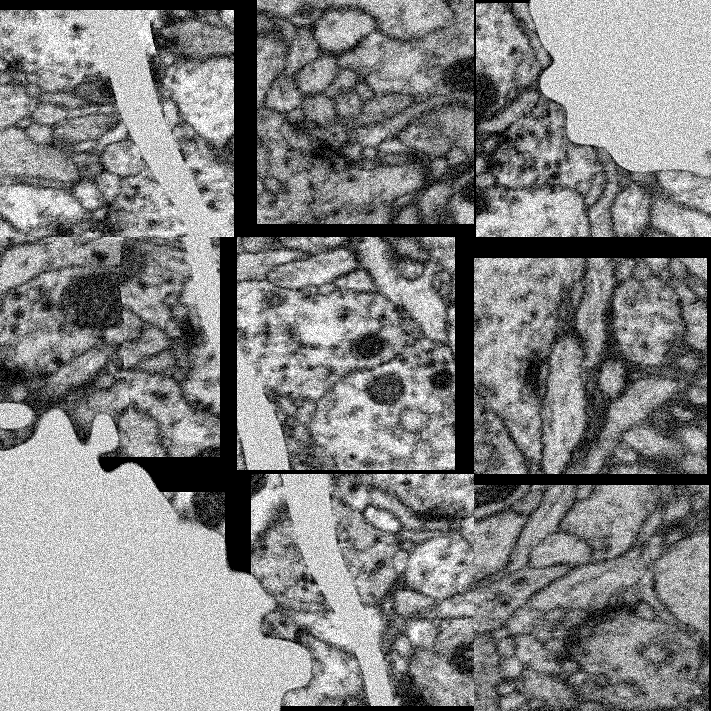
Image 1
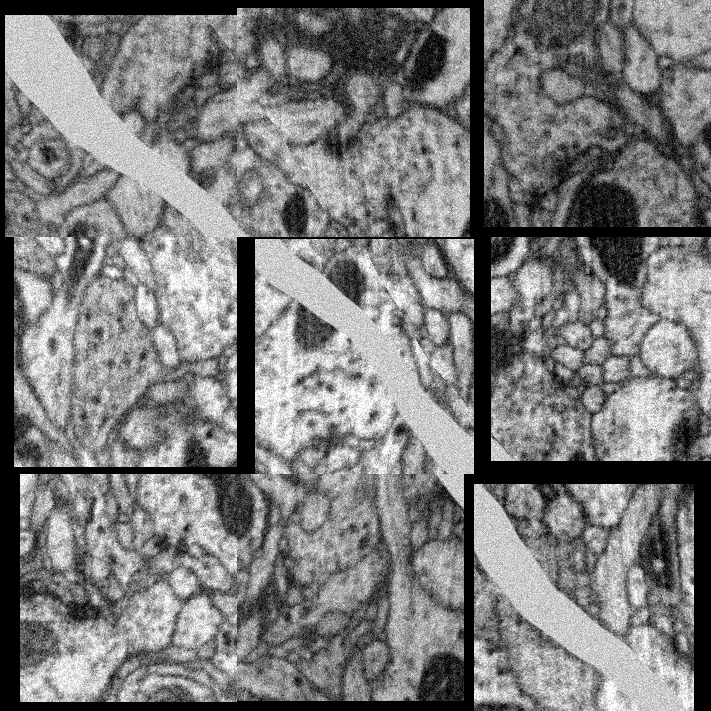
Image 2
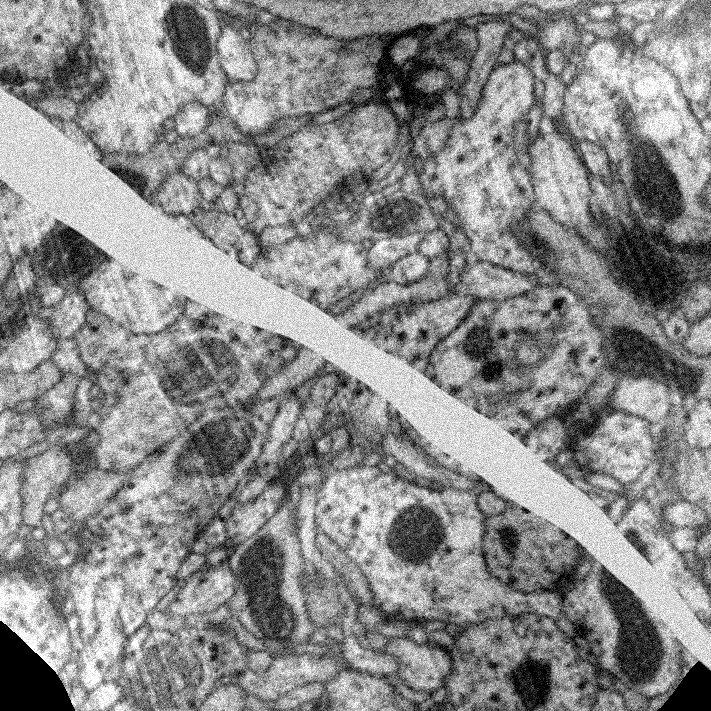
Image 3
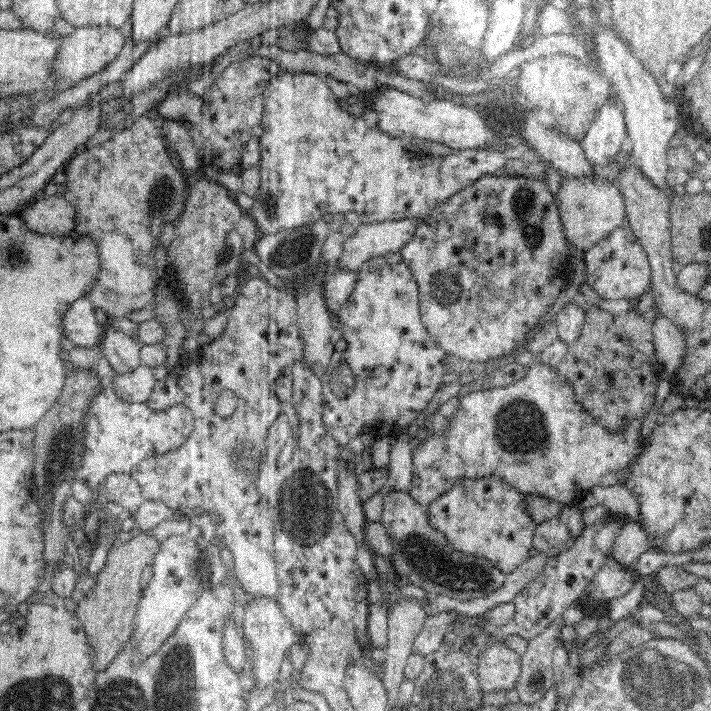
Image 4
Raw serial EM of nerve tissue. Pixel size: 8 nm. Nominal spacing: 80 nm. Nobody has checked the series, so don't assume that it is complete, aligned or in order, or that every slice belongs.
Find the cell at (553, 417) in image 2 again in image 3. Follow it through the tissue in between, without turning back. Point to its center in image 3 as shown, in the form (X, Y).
(211, 360)

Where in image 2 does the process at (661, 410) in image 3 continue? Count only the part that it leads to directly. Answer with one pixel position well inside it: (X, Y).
(137, 199)

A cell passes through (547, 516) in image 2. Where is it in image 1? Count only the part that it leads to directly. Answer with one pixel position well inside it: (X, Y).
(126, 157)

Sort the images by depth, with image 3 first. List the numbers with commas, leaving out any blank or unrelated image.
3, 4, 1, 2

